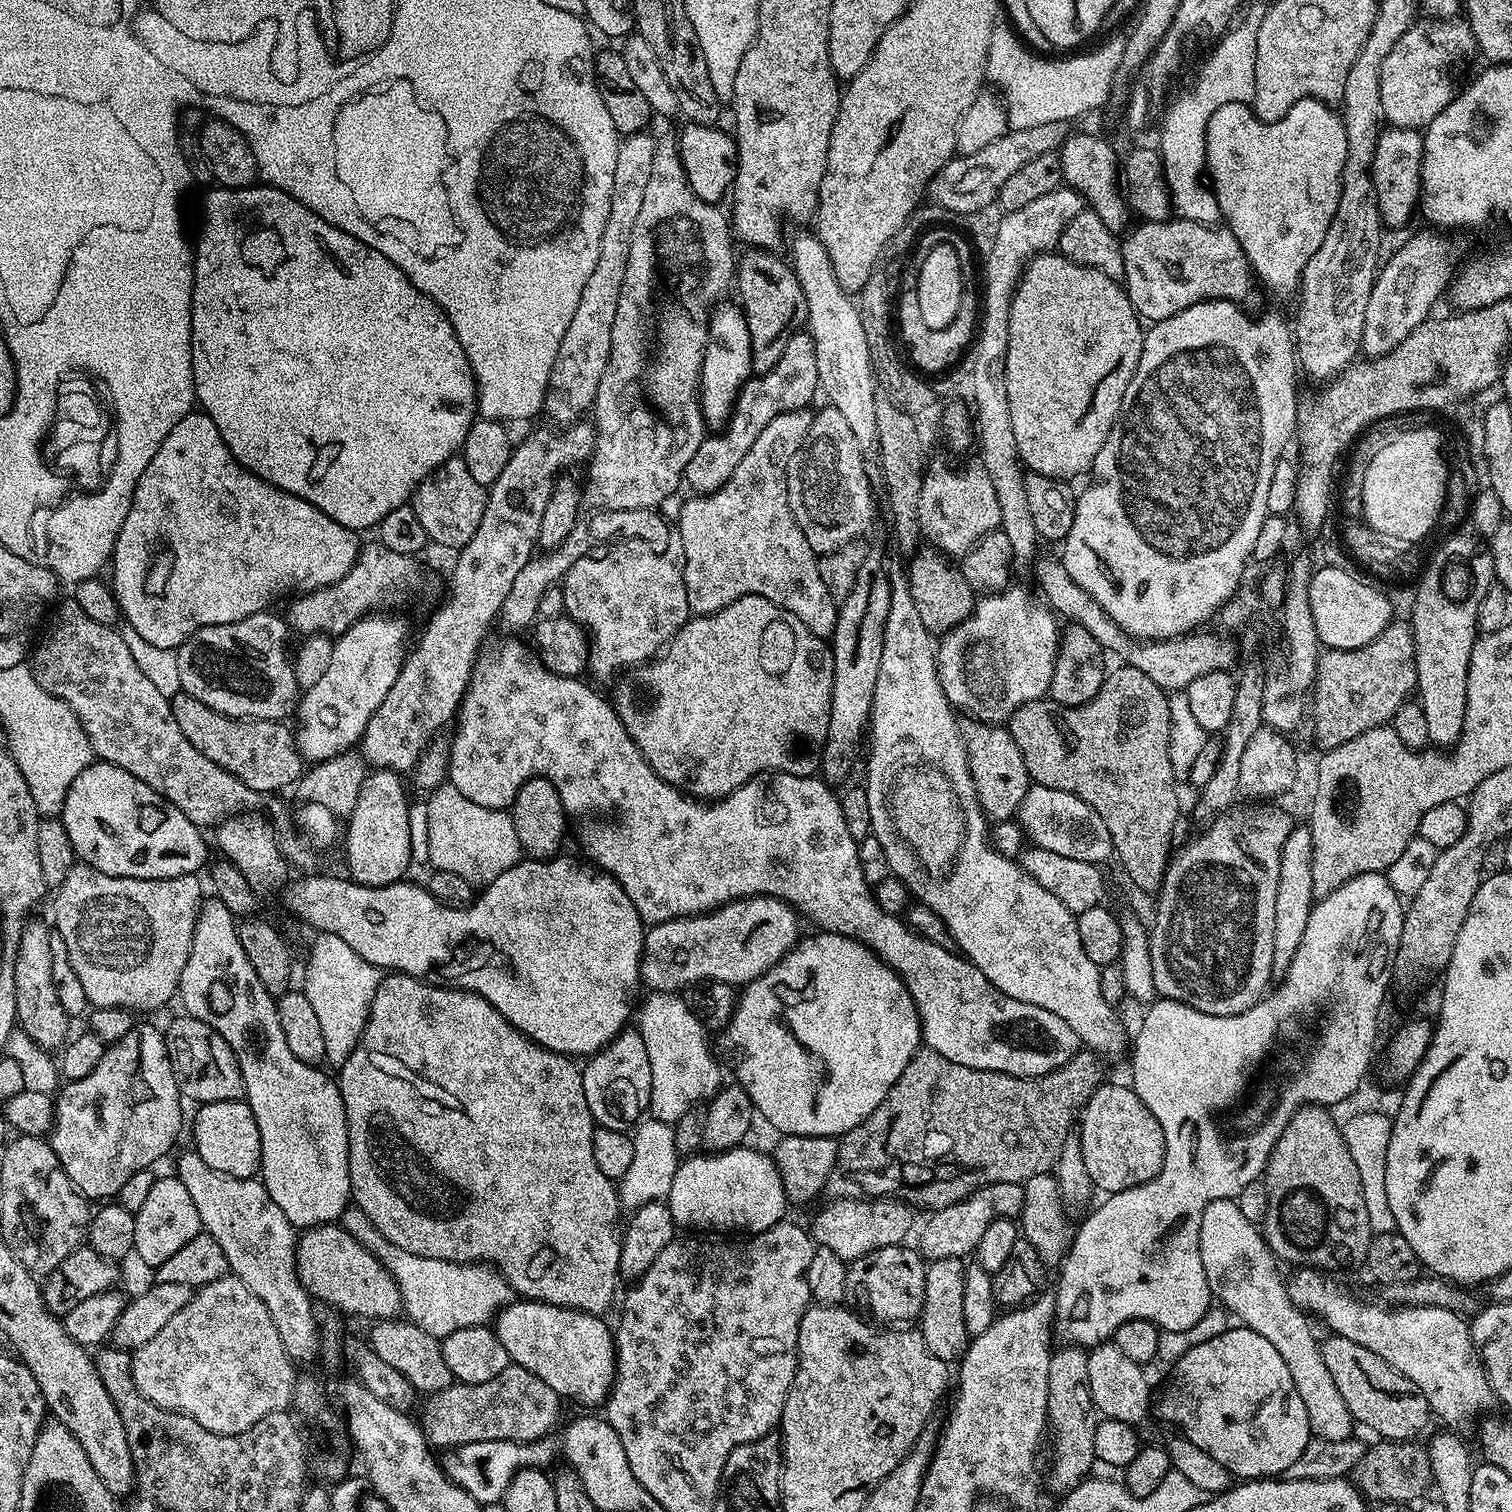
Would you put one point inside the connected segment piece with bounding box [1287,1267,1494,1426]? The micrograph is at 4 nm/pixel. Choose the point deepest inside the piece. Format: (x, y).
(1433, 1346)

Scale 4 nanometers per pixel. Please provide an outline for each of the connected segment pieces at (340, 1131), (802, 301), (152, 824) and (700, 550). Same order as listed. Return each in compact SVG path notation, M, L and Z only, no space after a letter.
M209 898L201 903L200 915L196 917L194 926L190 958L186 966L182 966L178 1000L184 1003L183 1011L187 1015L218 1030L236 1056L244 1083L244 1100L258 1122L258 1176L270 1198L274 1198L278 1210L286 1214L286 1222L290 1222L297 1230L337 1223L350 1206L352 1194L348 1123L340 1085L323 1072L323 1067L294 1058L290 1046L286 1046L286 1038L282 1038L282 1026L278 1023L276 1000L268 993L266 986L258 982L258 974L254 974L254 966L250 966L250 958L246 958L246 950L242 950L237 917L232 916L218 899Z
M751 246L743 249L736 261L734 292L740 295L739 307L746 318L752 343L752 371L768 372L782 358L786 342L795 332L805 327L808 319L808 299L800 285L800 279L792 271L787 259L779 260L777 253Z
M93 762L86 770L82 770L66 794L66 802L58 819L64 823L77 861L89 864L102 874L139 880L165 880L199 873L199 868L209 863L205 833L194 822L190 822L190 818L178 810L178 806L168 803L164 796L150 790L146 782L134 778L134 774L122 770L117 764Z
M808 410L780 414L778 418L774 418L774 422L770 422L770 426L766 426L766 430L762 430L762 434L758 434L758 442L754 442L754 446L750 446L750 450L746 450L742 462L738 462L738 466L734 466L734 474L730 474L728 481L717 492L696 494L691 497L693 500L691 498L685 499L682 506L682 514L678 521L678 531L684 547L686 598L688 599L689 609L695 615L709 616L710 613L730 606L735 600L743 596L761 596L770 602L774 602L782 610L794 614L794 618L798 618L798 622L802 622L802 626L806 626L806 630L810 630L814 635L831 638L834 634L836 623L840 617L838 601L832 597L830 590L826 590L825 584L822 583L822 578L818 574L818 566L816 565L818 554L812 549L810 542L806 542L806 534L802 534L798 522L794 522L794 514L788 510L788 491L784 481L790 458L794 458L794 454L804 445L804 439L808 437L808 431L812 425L812 417L813 413Z

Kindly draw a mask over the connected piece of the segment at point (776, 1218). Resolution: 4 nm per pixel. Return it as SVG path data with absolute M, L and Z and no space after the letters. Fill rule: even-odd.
M748 1147L681 1159L666 1197L677 1229L692 1228L688 1230L700 1234L755 1234L785 1219L790 1201L775 1159Z

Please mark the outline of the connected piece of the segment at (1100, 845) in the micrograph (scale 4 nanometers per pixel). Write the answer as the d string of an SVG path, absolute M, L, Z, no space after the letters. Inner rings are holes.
M1033 783L1020 807L1018 823L1035 847L1062 854L1062 858L1078 858L1078 862L1097 866L1113 859L1110 830L1106 830L1106 822L1098 818L1098 810L1074 794L1066 794L1066 790L1050 790L1050 786Z

